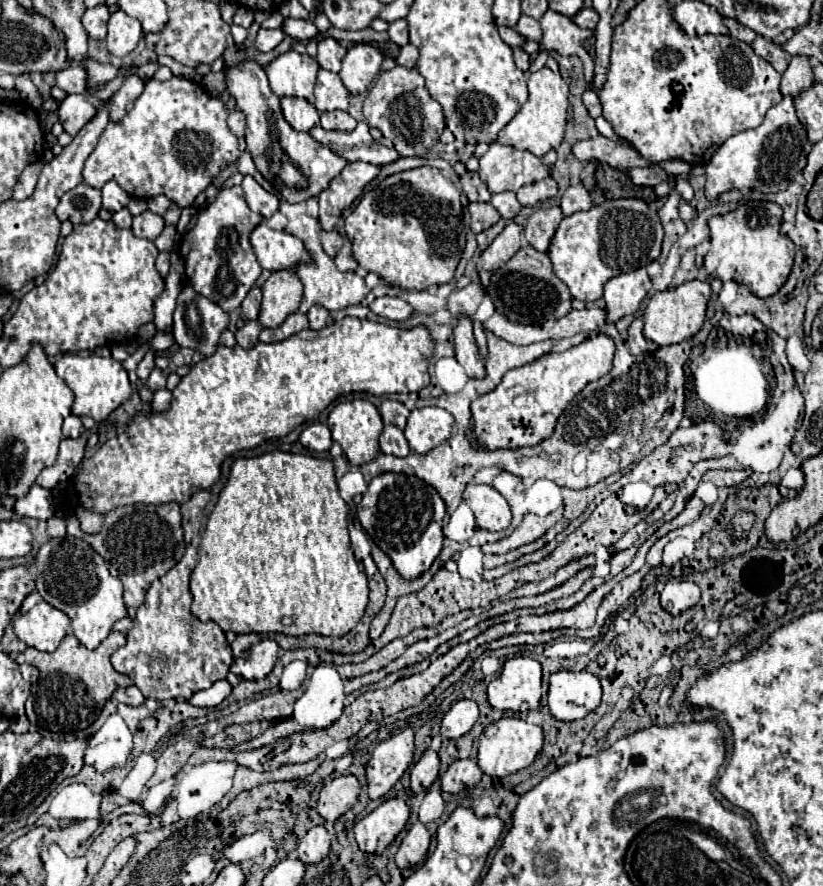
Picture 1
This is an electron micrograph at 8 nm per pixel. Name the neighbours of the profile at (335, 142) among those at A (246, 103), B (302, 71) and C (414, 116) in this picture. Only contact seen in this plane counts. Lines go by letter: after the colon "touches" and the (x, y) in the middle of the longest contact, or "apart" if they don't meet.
A: touches (327, 147)
B: apart
C: touches (396, 151)

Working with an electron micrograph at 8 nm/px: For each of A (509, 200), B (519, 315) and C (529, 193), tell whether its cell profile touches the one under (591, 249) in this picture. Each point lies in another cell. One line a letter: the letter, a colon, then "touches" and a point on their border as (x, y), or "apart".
A: apart
B: touches (558, 276)
C: apart

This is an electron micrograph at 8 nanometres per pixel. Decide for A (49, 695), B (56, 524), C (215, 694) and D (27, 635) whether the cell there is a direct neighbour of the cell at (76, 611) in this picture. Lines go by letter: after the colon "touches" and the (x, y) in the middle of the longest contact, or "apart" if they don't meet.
A: touches (86, 646)
B: touches (58, 537)
C: apart
D: touches (62, 611)

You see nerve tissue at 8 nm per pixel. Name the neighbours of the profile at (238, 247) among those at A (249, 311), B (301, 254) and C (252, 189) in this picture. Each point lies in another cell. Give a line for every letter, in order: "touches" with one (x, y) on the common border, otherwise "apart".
A: touches (246, 294)
B: touches (253, 247)
C: touches (249, 205)

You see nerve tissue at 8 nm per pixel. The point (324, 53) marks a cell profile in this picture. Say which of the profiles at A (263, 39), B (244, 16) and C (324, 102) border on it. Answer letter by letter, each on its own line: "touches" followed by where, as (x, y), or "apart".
A: apart
B: apart
C: touches (329, 70)

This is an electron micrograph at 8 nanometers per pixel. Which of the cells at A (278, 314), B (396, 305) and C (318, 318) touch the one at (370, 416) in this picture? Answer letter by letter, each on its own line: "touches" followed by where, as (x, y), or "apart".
A: apart
B: apart
C: apart

